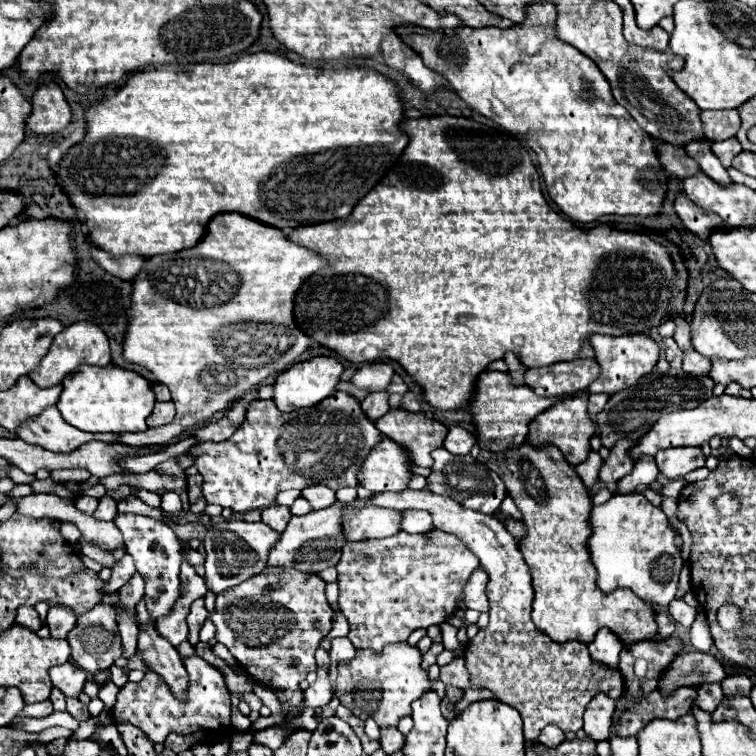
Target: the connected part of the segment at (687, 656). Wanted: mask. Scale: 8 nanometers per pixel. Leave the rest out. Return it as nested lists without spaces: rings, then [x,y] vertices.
[[[700,651],[680,653],[670,665],[670,669],[662,675],[658,689],[666,695],[682,685],[700,687],[704,683],[722,681],[724,677],[726,677],[724,665],[710,653],[700,653]]]

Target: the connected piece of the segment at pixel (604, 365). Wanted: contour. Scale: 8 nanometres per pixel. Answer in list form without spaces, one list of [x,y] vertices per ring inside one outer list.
[[[634,333],[634,335],[622,335],[622,337],[610,337],[610,335],[592,335],[590,345],[594,349],[594,357],[600,365],[600,377],[588,387],[588,393],[618,393],[626,387],[634,385],[642,375],[648,375],[658,361],[660,347],[656,341],[652,341],[648,335]]]

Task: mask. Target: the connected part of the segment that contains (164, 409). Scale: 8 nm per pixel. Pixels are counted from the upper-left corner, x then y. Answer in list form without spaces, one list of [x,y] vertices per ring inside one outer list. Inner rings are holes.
[[[168,401],[168,403],[156,403],[152,415],[148,417],[148,427],[160,427],[160,425],[170,423],[174,419],[174,413],[176,411],[174,411],[172,401]]]

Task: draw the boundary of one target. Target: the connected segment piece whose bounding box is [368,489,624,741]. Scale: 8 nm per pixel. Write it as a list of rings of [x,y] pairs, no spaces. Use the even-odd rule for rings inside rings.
[[[400,491],[400,493],[378,493],[368,505],[390,507],[396,511],[424,509],[432,515],[434,527],[452,533],[476,553],[482,567],[488,571],[487,597],[490,603],[490,623],[468,641],[464,649],[466,669],[470,683],[476,687],[490,689],[500,701],[520,711],[523,735],[527,741],[538,739],[546,725],[558,725],[562,731],[582,729],[582,713],[586,705],[598,695],[606,693],[614,701],[624,695],[624,679],[618,669],[608,669],[592,661],[588,647],[580,641],[556,643],[536,629],[530,619],[530,607],[534,599],[530,571],[522,559],[522,553],[512,541],[512,535],[504,525],[490,515],[464,509],[450,497],[440,497],[428,491]]]

